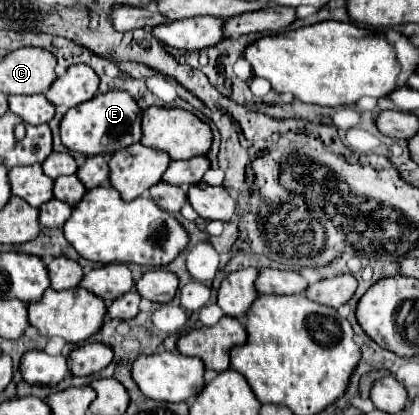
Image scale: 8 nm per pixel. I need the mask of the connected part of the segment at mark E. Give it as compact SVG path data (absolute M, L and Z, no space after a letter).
M125 91L95 95L93 99L69 109L61 119L61 139L71 151L85 155L111 155L115 149L127 147L141 139L141 109Z

